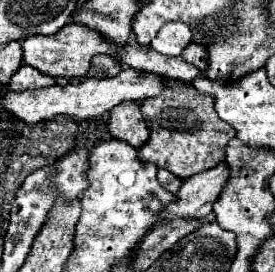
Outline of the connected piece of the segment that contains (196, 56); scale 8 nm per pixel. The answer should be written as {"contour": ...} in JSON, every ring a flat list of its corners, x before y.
{"contour":[[190,42,184,52,180,54,186,62,194,64,202,74,206,72,206,66,208,66,208,60,206,60,206,46,198,46,196,42]]}

